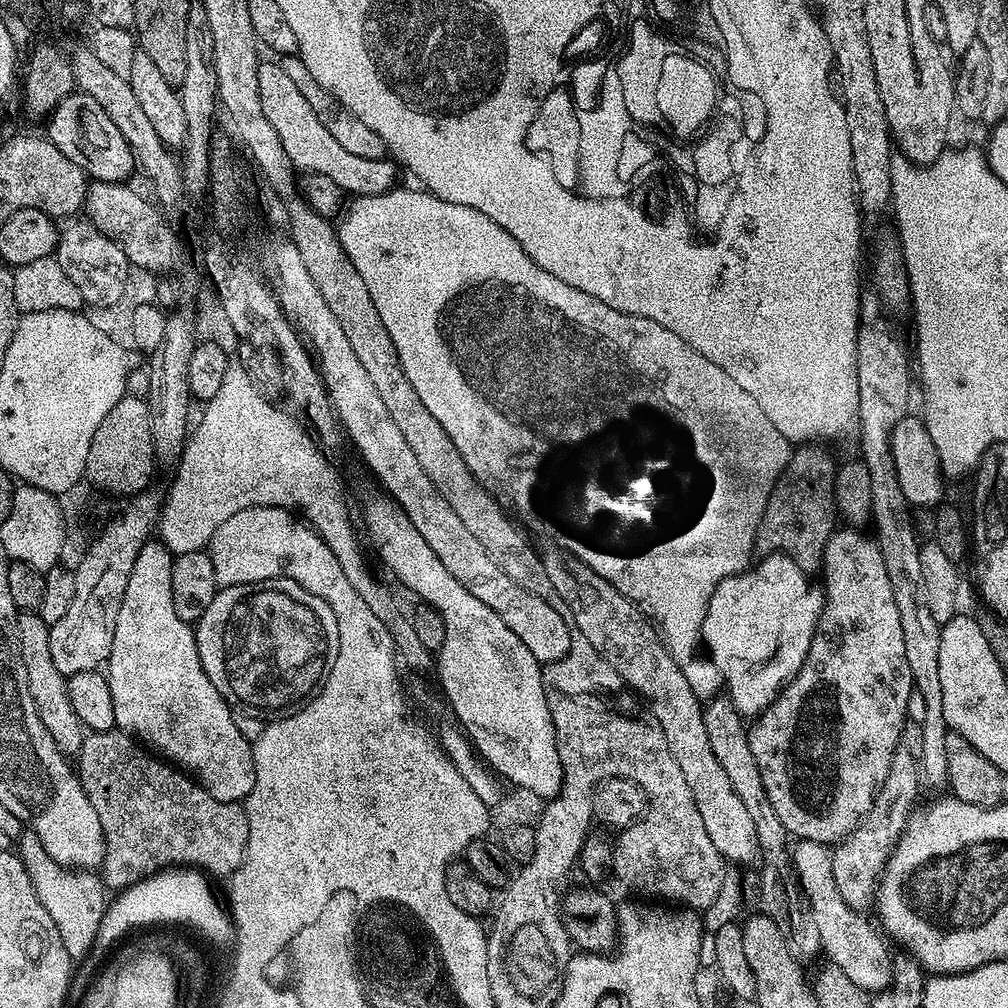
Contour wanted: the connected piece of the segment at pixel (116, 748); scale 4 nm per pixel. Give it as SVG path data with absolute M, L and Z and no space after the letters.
M88 732L78 753L79 760L80 784L86 790L86 798L90 798L90 806L98 813L98 822L102 822L105 889L123 890L165 870L199 870L212 878L230 878L240 868L250 834L243 803L218 802L203 784L157 758L127 732Z

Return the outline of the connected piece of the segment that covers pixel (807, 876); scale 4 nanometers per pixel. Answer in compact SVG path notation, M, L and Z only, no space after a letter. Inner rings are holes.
M796 840L790 848L790 859L796 880L808 899L808 905L812 907L820 946L823 955L828 955L827 963L838 966L838 970L844 971L846 978L850 978L850 982L864 992L883 992L892 982L893 953L888 952L884 945L885 937L878 931L877 925L873 921L872 925L867 915L855 912L846 906L846 902L842 902L842 894L838 894L838 886L834 883L832 848L813 840Z

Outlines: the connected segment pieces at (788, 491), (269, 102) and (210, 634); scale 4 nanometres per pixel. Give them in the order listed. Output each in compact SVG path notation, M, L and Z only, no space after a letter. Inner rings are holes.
M808 442L793 451L792 459L770 494L760 528L756 531L757 553L794 553L795 559L805 565L815 560L817 563L823 557L826 542L838 528L835 496L838 464L832 461L831 454L822 445L820 442Z
M262 62L258 66L258 98L262 106L262 114L266 116L266 122L274 126L282 142L282 150L286 150L293 169L301 173L326 174L330 182L338 185L341 193L353 194L358 198L389 191L395 185L392 183L396 180L397 165L388 158L382 160L358 158L355 154L342 150L342 146L334 142L334 134L330 134L330 130L326 130L326 126L318 122L314 110L310 110L310 102L302 98L302 94L286 75L286 70L282 70L279 62L272 64Z
M284 576L253 584L220 588L206 614L194 625L198 658L218 694L237 709L263 718L293 716L323 688L338 650L338 622L322 598Z

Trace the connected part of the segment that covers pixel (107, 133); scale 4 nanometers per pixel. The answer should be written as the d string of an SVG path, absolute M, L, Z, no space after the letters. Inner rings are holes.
M79 90L73 91L66 102L61 102L52 109L47 120L47 139L58 146L58 150L62 150L62 154L66 154L66 158L70 158L70 162L79 166L93 181L119 184L127 181L131 172L137 171L136 159L132 156L126 138L122 138L122 130L118 130L118 126L114 126L114 122L106 118L102 106L98 106L94 98Z

